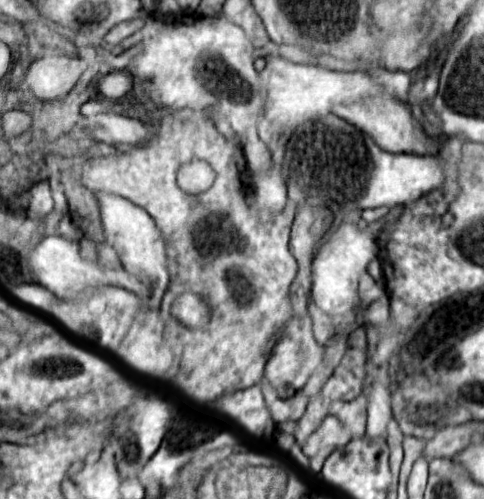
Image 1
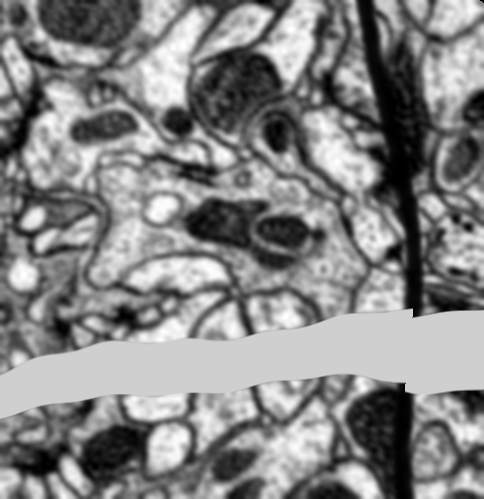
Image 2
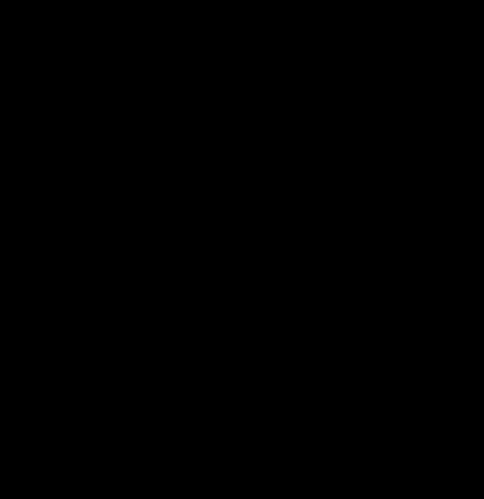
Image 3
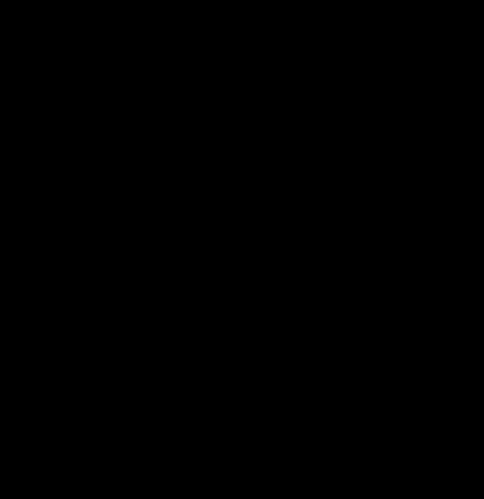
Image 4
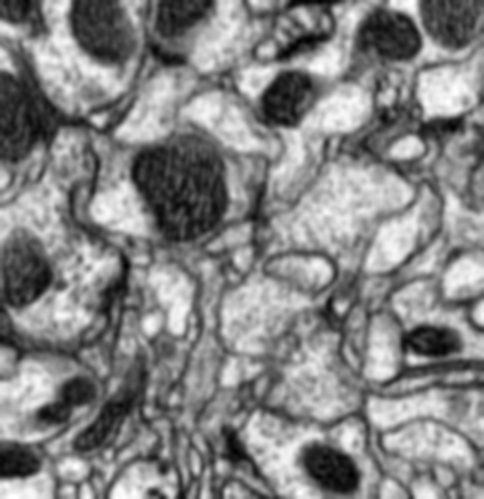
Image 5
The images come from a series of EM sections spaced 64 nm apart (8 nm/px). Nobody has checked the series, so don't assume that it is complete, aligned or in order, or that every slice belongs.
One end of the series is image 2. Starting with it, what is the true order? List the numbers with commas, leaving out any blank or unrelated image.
2, 1, 5

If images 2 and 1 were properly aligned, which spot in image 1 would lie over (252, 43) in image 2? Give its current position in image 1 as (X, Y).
(383, 150)

